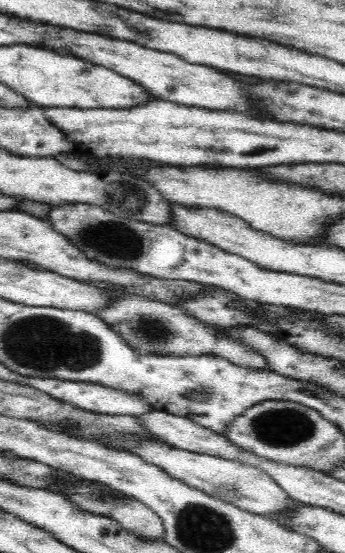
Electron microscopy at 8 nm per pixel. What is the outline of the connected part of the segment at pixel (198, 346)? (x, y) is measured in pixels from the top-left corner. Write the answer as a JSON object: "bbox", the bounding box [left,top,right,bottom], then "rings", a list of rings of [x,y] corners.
{"bbox":[95,295,268,370],"rings":[[[130,295],[128,299],[122,299],[122,301],[116,301],[116,303],[104,307],[102,311],[96,312],[95,316],[103,319],[126,343],[130,344],[130,347],[144,355],[150,355],[150,353],[177,355],[178,357],[219,355],[234,365],[268,370],[264,356],[246,348],[242,342],[236,342],[226,336],[216,336],[200,320],[183,312],[179,307],[171,307],[158,301],[149,301],[136,295]]]}

